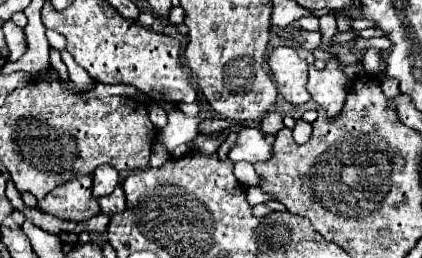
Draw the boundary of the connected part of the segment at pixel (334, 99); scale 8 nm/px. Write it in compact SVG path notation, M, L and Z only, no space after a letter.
M332 58L332 62L326 64L324 70L310 66L308 92L318 106L326 108L328 116L340 114L348 90L350 90L350 78L342 72L336 58Z

